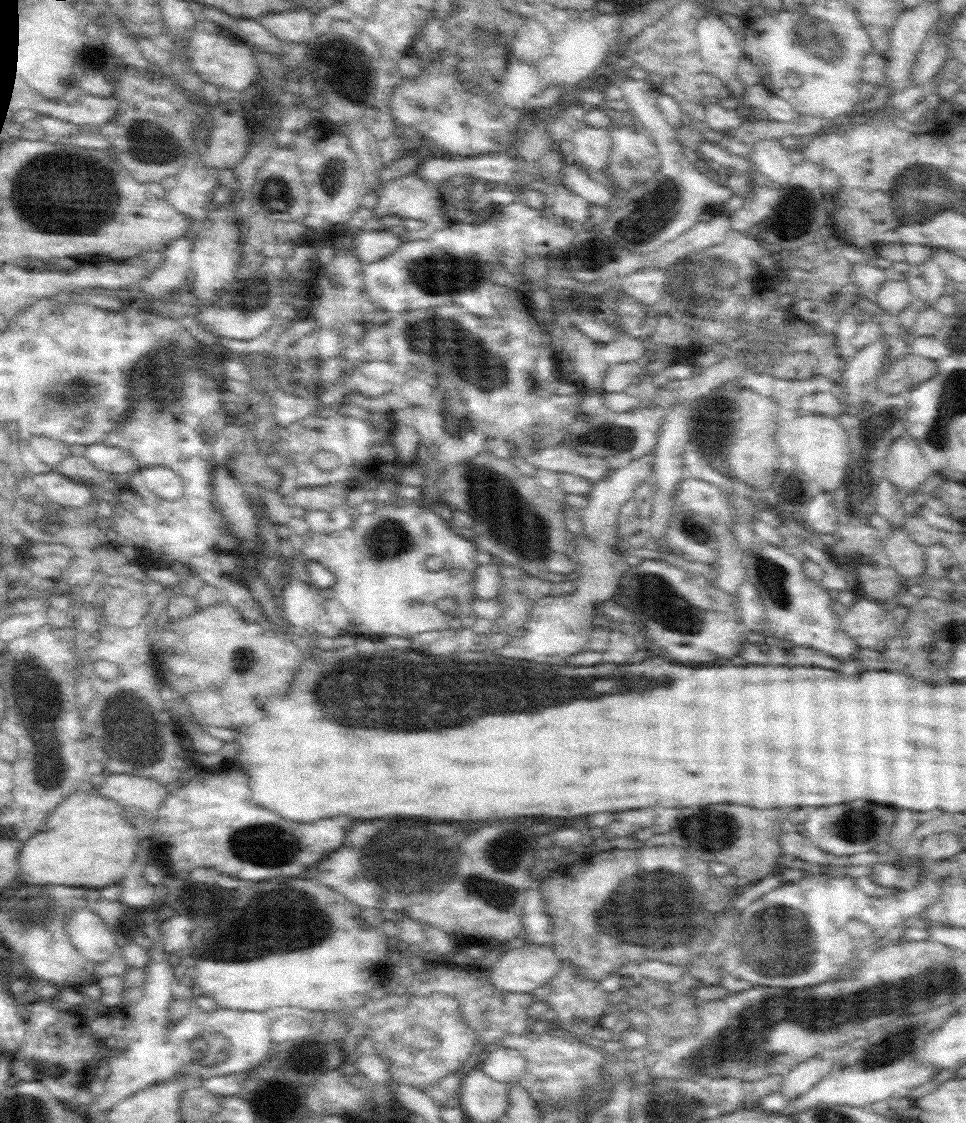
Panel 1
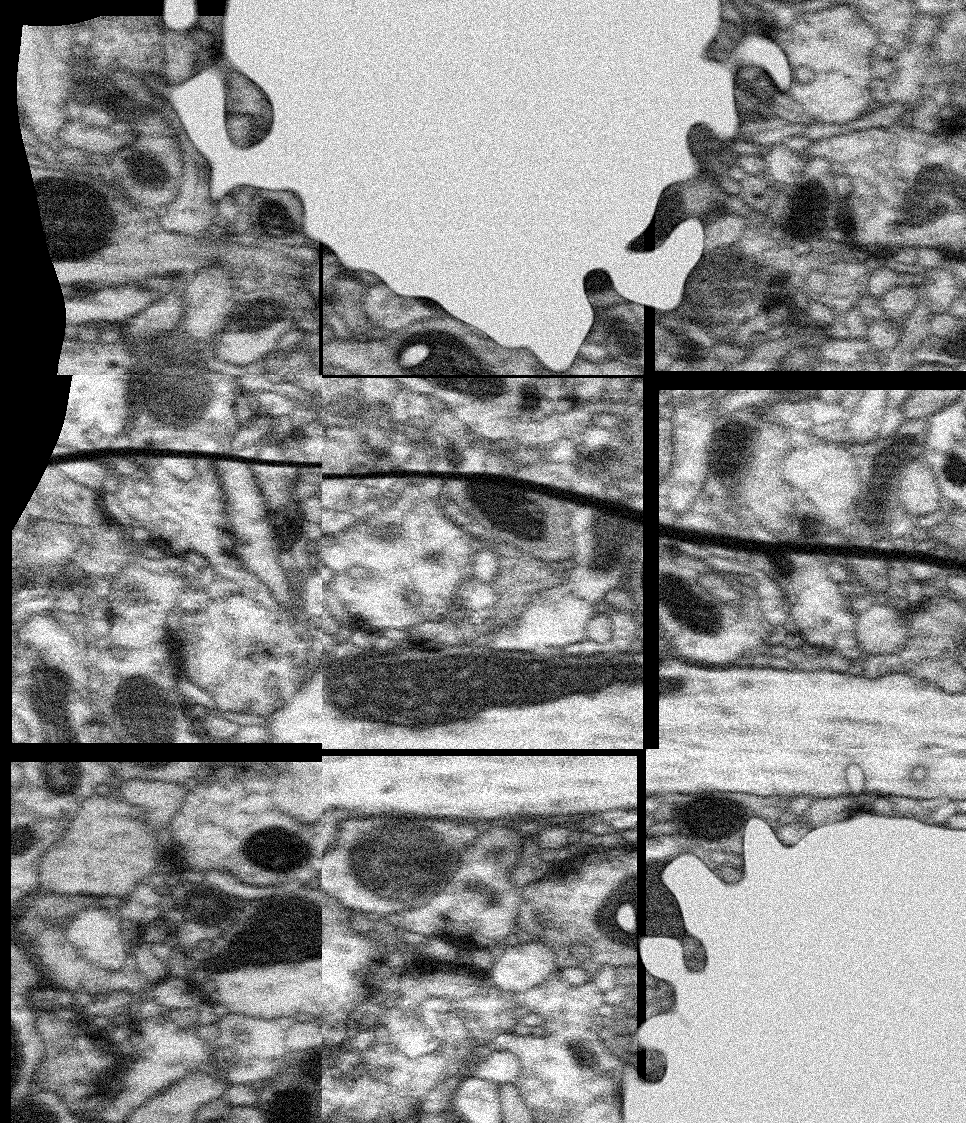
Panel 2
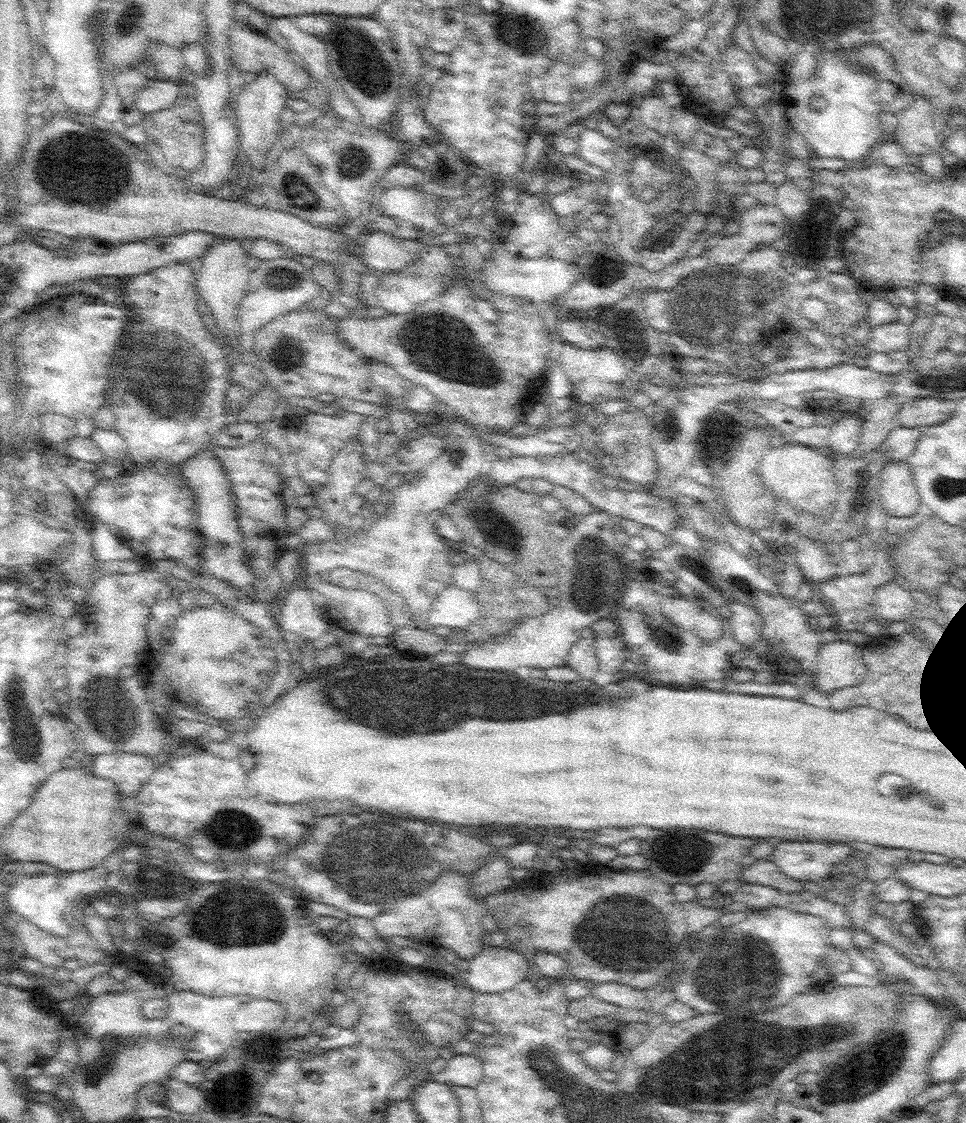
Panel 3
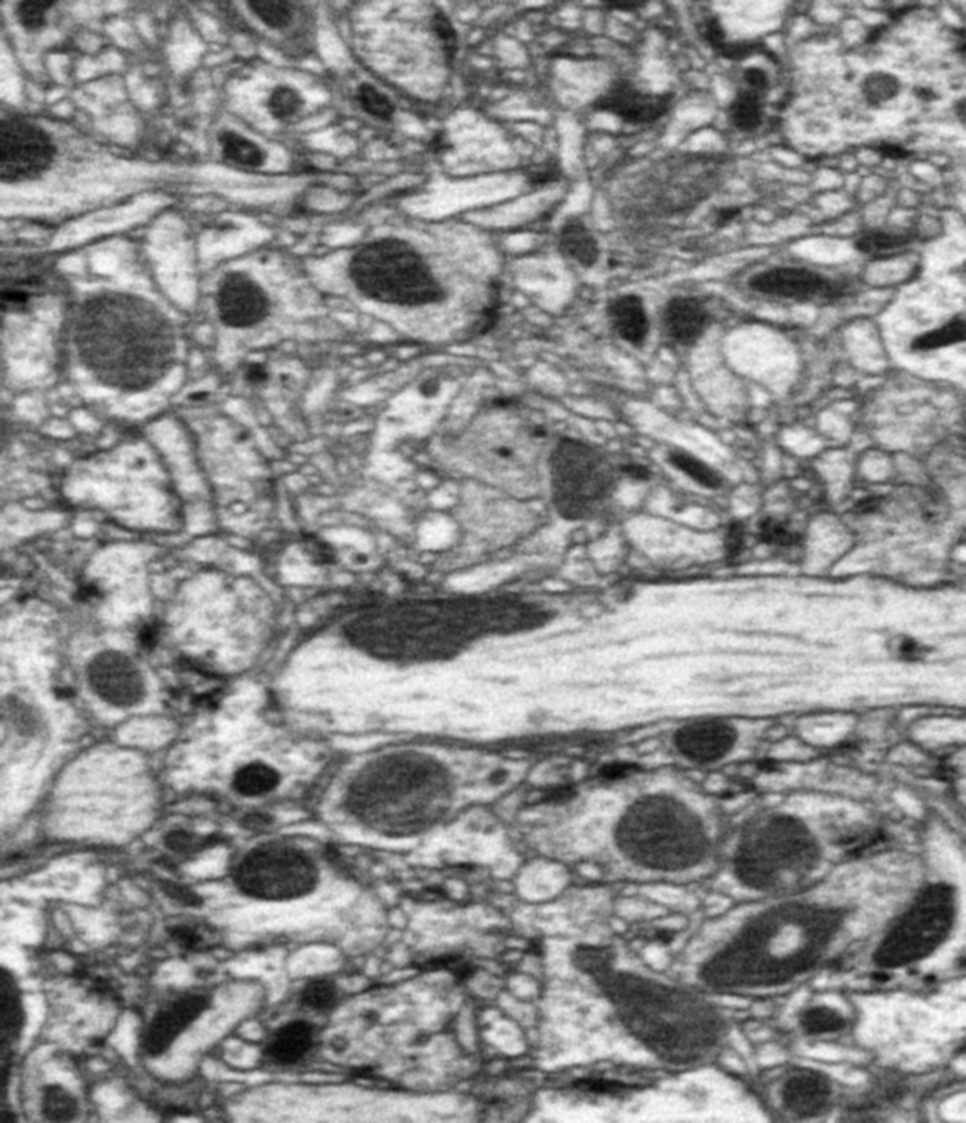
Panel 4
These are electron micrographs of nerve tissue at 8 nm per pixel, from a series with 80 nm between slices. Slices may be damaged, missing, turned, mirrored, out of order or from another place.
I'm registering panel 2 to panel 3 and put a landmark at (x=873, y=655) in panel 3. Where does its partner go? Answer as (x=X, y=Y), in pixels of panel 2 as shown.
(x=906, y=620)

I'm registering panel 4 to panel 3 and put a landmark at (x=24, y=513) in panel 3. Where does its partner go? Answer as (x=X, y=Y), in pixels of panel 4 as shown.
(x=3, y=500)

